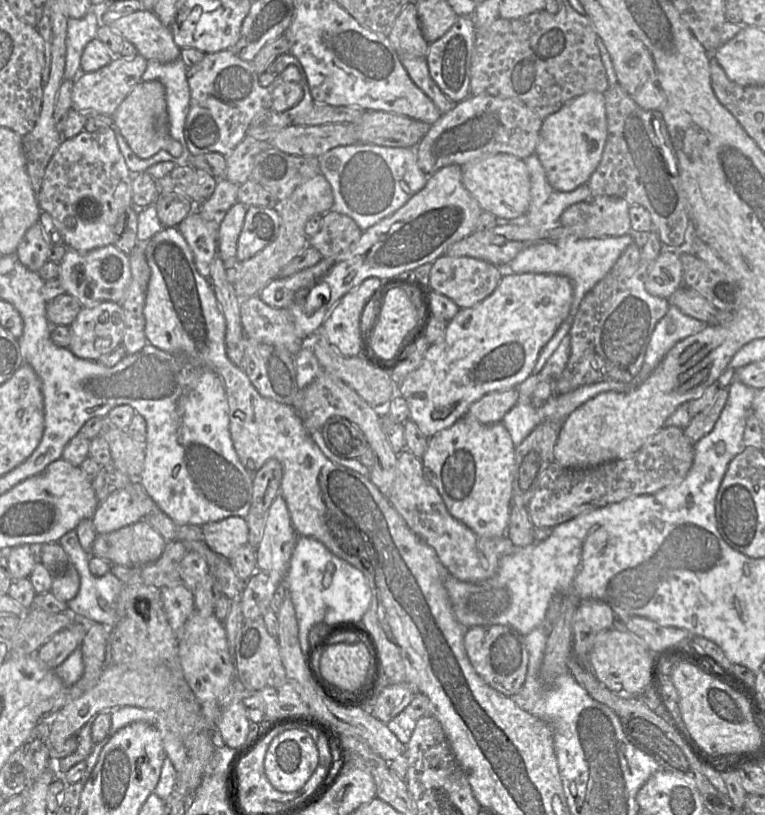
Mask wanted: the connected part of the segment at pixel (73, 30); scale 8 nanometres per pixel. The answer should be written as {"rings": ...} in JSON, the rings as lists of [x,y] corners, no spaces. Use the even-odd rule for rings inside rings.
{"rings":[[[92,8],[80,19],[69,18],[66,35],[64,79],[75,80],[81,71],[81,56],[85,46],[97,37],[99,9]]]}

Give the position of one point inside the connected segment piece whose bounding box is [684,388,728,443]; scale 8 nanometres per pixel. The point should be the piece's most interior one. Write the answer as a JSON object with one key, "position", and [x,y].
{"position":[701,424]}

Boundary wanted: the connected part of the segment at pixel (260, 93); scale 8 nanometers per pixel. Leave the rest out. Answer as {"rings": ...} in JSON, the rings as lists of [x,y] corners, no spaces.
{"rings":[[[232,50],[206,53],[198,64],[187,69],[186,77],[190,105],[184,136],[192,156],[218,152],[227,157],[246,136],[246,130],[256,115],[288,110],[303,96],[301,76],[296,66],[287,66],[270,85],[262,87],[252,61],[240,59]]]}

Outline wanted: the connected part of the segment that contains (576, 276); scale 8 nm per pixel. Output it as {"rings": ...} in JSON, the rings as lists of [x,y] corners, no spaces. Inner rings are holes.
{"rings":[[[631,233],[605,238],[578,238],[569,236],[555,242],[531,245],[520,251],[510,261],[507,269],[515,274],[540,273],[558,274],[570,279],[573,286],[573,300],[566,319],[558,327],[552,338],[541,349],[532,374],[538,374],[562,339],[569,333],[574,317],[584,296],[611,270],[628,245],[634,242]]]}

